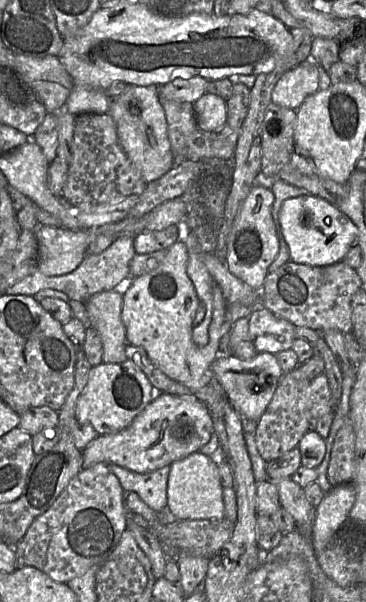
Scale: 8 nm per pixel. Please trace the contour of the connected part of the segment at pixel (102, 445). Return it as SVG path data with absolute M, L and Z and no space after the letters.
M162 392L152 394L152 400L125 429L107 435L97 435L82 450L82 467L90 467L97 463L115 464L137 473L151 472L172 464L193 452L200 450L213 434L213 423L208 407L194 395L175 395Z

